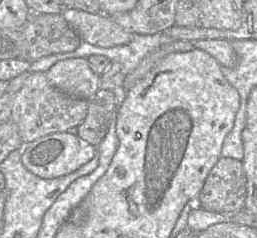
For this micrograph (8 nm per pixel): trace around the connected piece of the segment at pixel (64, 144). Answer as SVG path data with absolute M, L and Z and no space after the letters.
M57 132L40 137L20 147L21 160L33 174L52 179L70 174L97 153L97 147L71 132Z

